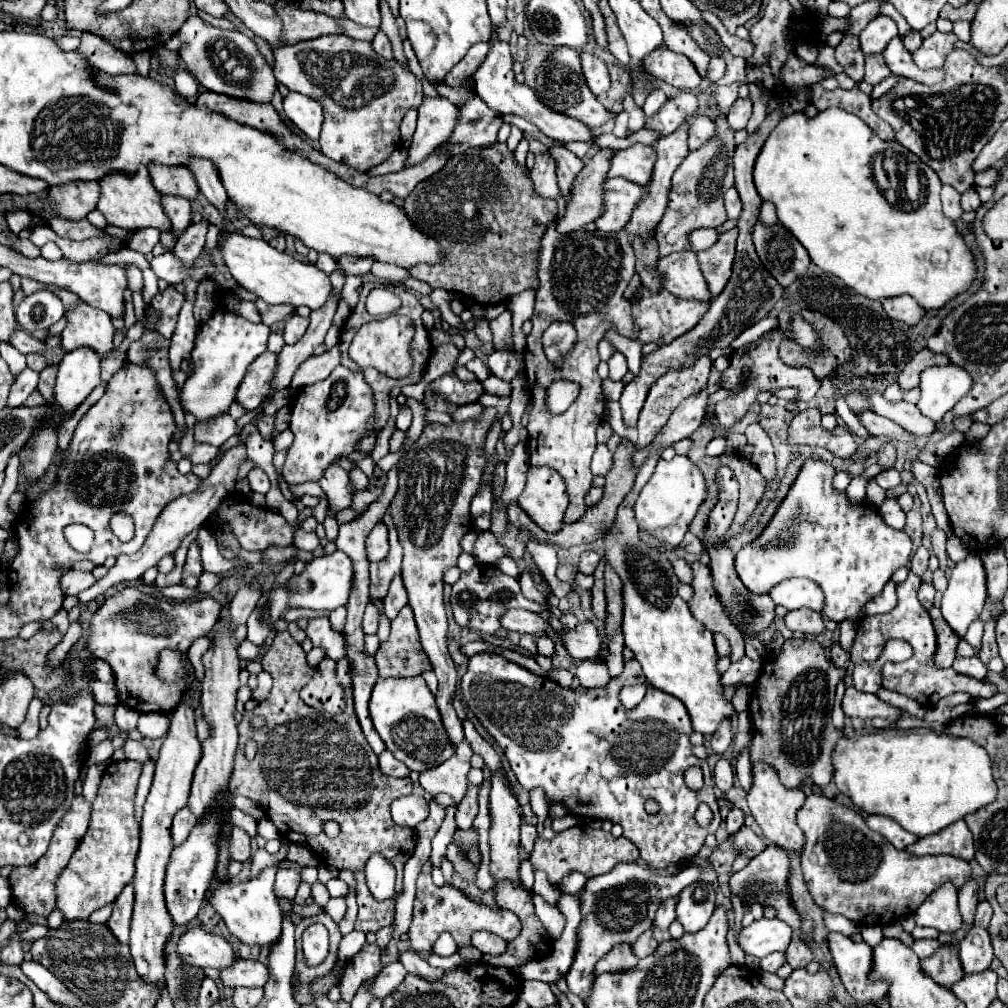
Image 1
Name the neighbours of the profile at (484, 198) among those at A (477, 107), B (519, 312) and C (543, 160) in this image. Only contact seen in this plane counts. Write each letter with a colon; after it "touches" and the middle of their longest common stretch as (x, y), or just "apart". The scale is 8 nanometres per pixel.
A: touches (473, 147)
B: touches (519, 293)
C: touches (535, 188)

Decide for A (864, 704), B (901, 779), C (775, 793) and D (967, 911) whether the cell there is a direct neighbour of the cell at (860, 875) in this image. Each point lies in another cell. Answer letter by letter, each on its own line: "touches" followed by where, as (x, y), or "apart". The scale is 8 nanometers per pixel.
A: apart
B: touches (860, 811)
C: touches (798, 825)
D: touches (965, 884)

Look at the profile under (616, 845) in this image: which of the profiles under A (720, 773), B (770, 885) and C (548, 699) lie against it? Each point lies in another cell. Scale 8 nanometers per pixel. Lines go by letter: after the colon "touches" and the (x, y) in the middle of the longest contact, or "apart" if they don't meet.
A: apart
B: apart
C: touches (633, 844)

